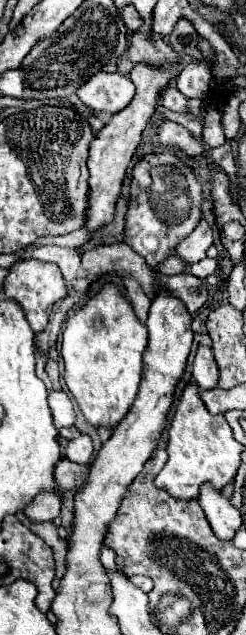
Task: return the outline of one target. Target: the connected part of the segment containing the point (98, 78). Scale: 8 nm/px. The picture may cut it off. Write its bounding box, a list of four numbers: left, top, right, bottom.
[76,72,136,114]

